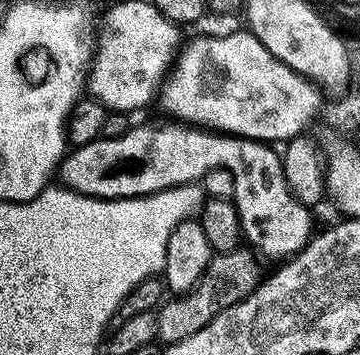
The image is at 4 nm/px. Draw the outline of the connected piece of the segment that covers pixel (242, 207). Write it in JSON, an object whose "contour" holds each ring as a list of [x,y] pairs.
{"contour":[[[177,121],[165,122],[158,123],[155,127],[150,123],[143,127],[134,125],[120,137],[101,138],[83,147],[73,148],[62,160],[61,186],[93,199],[138,199],[141,195],[155,195],[173,187],[182,187],[186,183],[198,183],[212,169],[223,167],[234,178],[232,202],[238,209],[239,221],[242,223],[241,238],[248,241],[249,246],[263,260],[285,261],[306,248],[316,231],[314,219],[310,216],[313,215],[311,208],[296,201],[292,189],[288,189],[288,181],[282,168],[282,156],[271,144],[256,139],[241,139],[238,135],[227,135]]]}

